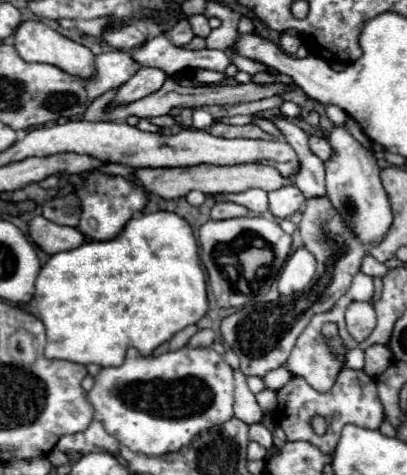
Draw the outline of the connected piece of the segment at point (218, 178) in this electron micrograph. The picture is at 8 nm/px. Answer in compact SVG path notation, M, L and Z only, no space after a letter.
M197 165L197 167L181 167L181 169L137 169L133 173L139 181L139 185L157 197L163 199L179 199L185 197L189 191L197 189L205 195L217 195L217 193L241 193L253 187L259 187L263 191L273 191L289 183L289 179L281 177L277 169L269 165L233 165L233 167L217 167L217 165Z

